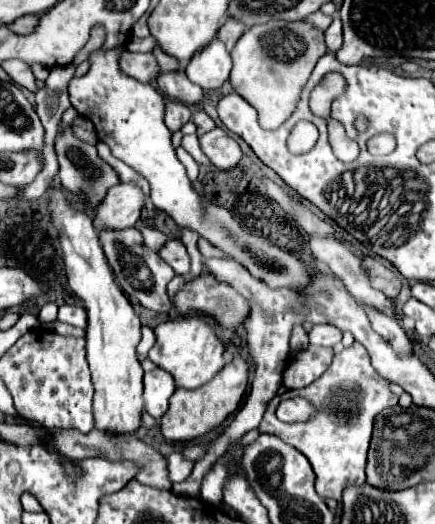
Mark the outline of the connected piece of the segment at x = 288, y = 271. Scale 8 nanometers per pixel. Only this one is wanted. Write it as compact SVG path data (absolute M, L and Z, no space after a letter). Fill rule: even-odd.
M127 45L112 49L112 51L96 51L90 55L92 67L84 77L74 77L68 83L70 103L72 107L90 119L96 127L98 139L104 141L112 155L122 159L130 165L136 173L140 173L152 189L152 203L156 209L168 213L178 227L196 231L200 237L208 239L214 247L230 255L234 261L244 265L256 279L266 281L272 289L288 287L294 289L298 295L304 295L306 283L310 281L310 269L288 251L282 251L270 243L264 243L262 237L256 237L242 229L238 219L224 207L206 203L192 187L186 167L178 161L174 147L172 147L172 131L164 125L164 95L152 83L140 83L134 77L128 77L120 71L118 64L119 55ZM256 251L264 255L264 259L274 259L280 265L280 275L276 271L264 269L254 263Z

